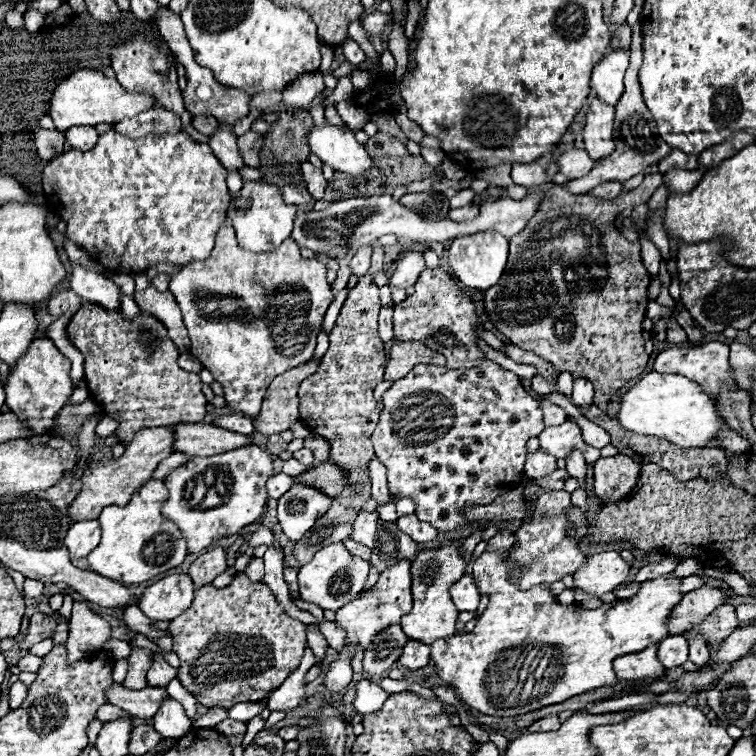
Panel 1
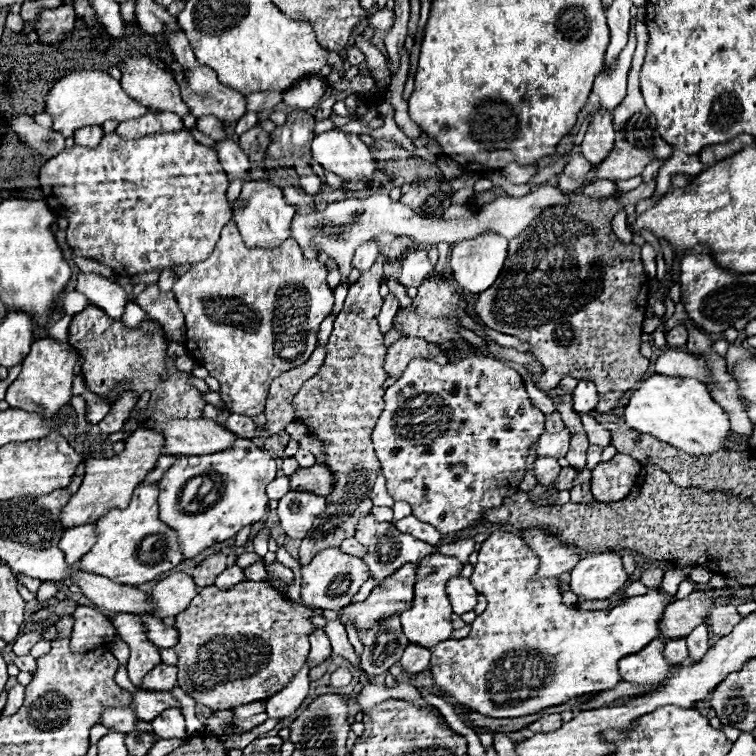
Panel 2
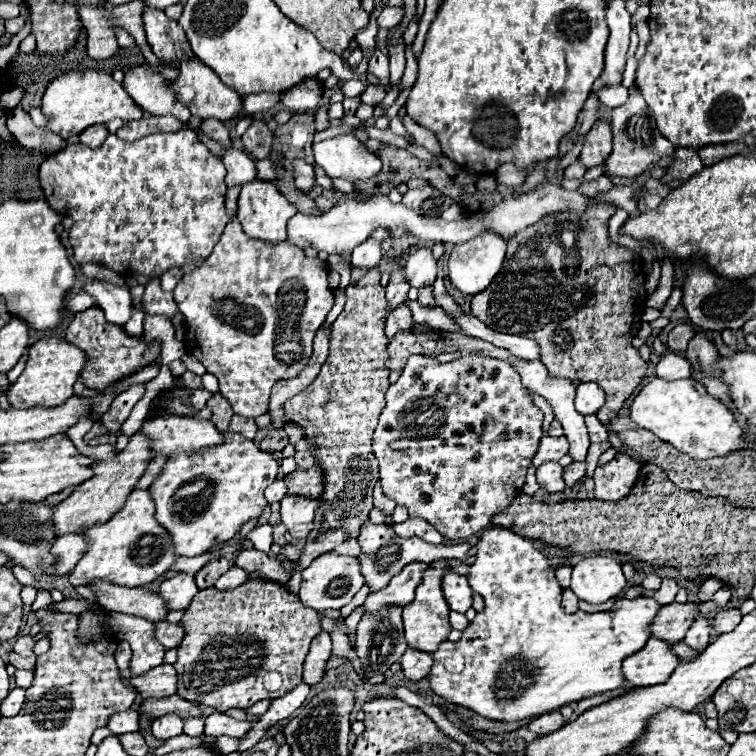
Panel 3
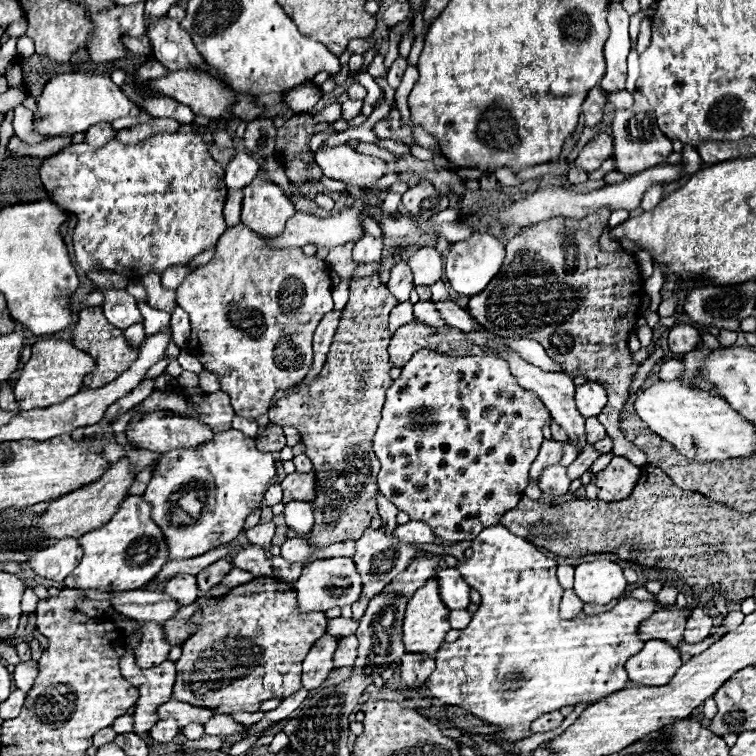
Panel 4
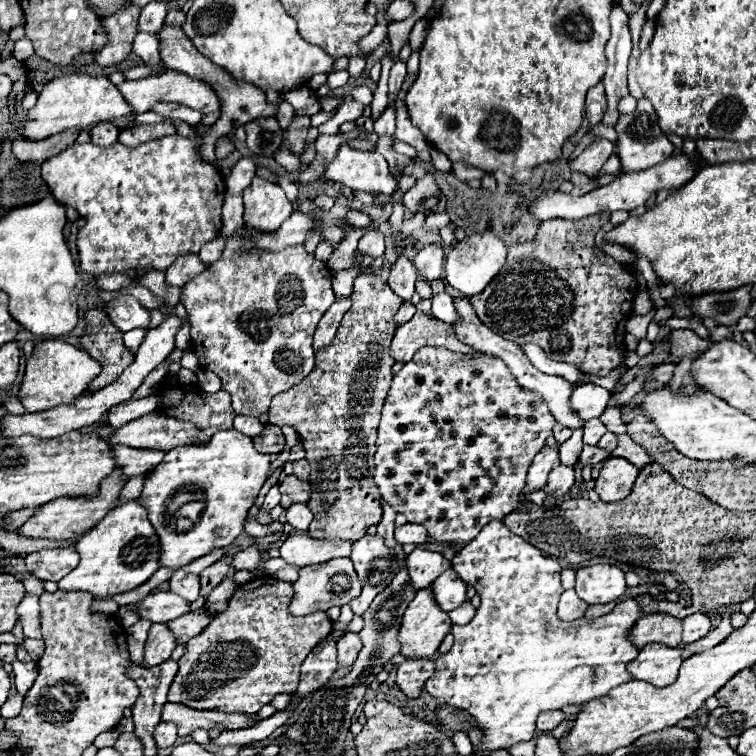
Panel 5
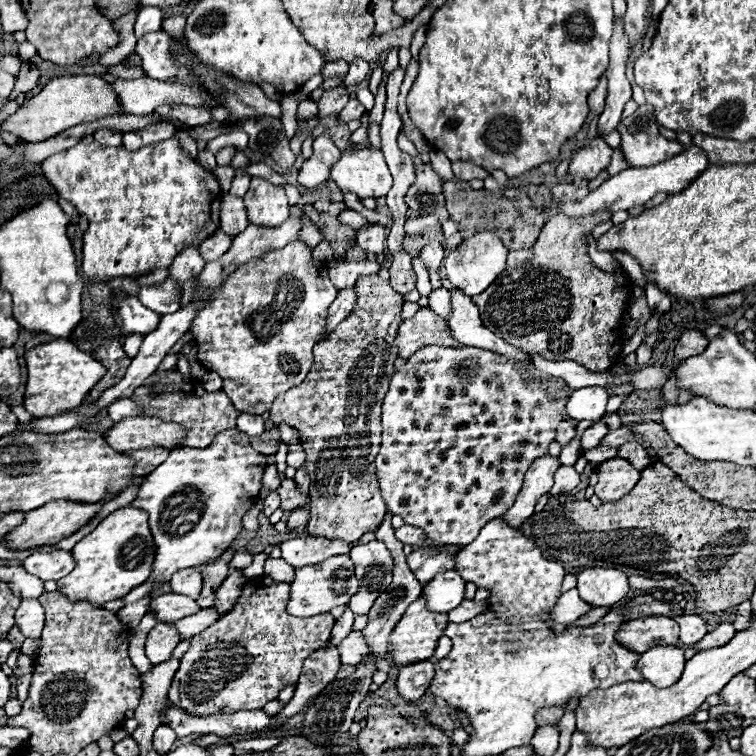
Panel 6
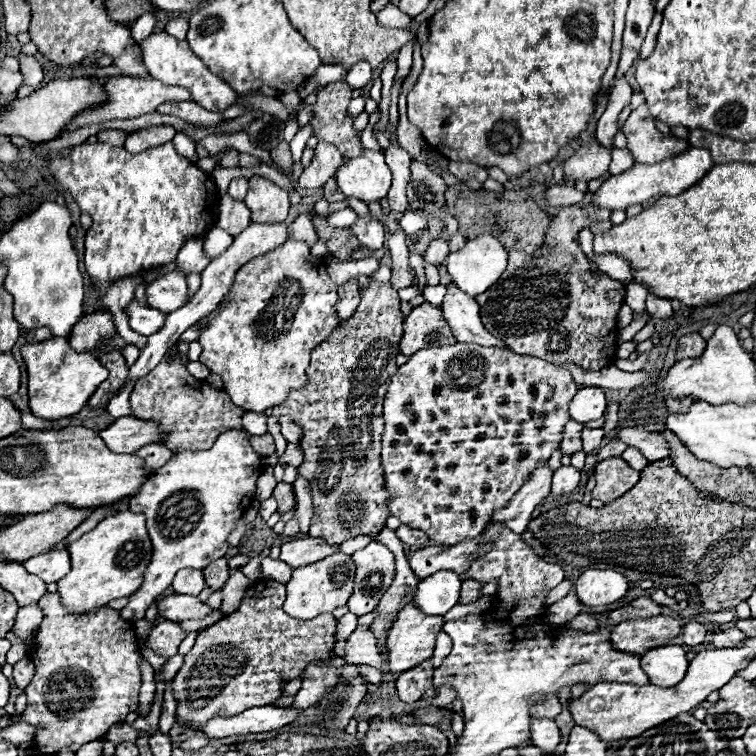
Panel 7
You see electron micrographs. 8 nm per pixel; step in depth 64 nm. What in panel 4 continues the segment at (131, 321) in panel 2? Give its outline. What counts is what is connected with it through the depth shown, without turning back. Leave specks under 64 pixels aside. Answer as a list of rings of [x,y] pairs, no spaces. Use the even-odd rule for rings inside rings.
[[[134,324],[134,326],[130,326],[130,328],[124,330],[124,336],[126,336],[126,340],[132,346],[140,346],[142,340],[146,338],[146,332],[144,332],[144,326],[142,324]]]

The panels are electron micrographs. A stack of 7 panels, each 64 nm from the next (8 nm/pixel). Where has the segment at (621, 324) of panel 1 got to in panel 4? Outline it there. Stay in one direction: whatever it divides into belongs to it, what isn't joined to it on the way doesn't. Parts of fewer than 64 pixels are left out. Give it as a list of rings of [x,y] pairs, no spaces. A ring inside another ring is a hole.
[[[602,208],[596,214],[590,214],[582,220],[574,218],[550,218],[546,222],[534,224],[528,230],[520,232],[506,244],[506,260],[502,270],[492,278],[490,286],[482,294],[470,298],[470,314],[492,334],[502,338],[534,338],[540,342],[552,360],[556,360],[566,374],[572,378],[586,376],[588,380],[606,382],[608,406],[602,410],[598,420],[604,424],[608,436],[614,440],[614,456],[624,456],[636,466],[646,466],[646,454],[624,438],[620,430],[620,410],[628,398],[628,386],[632,376],[638,370],[638,362],[632,360],[628,350],[628,336],[632,324],[640,316],[640,300],[644,296],[644,278],[640,276],[636,258],[630,252],[602,252],[598,248],[598,238],[606,228],[610,210]]]

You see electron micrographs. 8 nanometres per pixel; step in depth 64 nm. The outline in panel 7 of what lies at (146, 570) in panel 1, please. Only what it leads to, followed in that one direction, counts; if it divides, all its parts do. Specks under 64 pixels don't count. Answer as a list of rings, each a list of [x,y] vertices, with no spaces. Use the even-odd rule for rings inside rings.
[[[130,510],[108,516],[82,538],[68,546],[72,570],[58,580],[58,594],[68,612],[94,612],[116,598],[134,594],[142,584],[142,574],[152,556],[152,544],[146,532],[146,516]]]

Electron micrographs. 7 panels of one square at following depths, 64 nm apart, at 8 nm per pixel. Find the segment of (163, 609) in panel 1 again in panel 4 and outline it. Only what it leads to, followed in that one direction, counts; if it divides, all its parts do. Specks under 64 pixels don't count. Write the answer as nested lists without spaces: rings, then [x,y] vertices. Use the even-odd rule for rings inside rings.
[[[176,574],[166,582],[166,594],[178,598],[178,602],[192,604],[198,598],[198,586],[196,586],[196,576],[190,574]]]

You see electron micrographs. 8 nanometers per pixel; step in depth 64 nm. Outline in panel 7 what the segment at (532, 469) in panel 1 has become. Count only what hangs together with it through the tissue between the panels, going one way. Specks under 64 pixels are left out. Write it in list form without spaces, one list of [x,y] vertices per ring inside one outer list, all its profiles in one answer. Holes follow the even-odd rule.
[[[562,466],[554,472],[554,480],[552,480],[552,492],[554,494],[566,494],[572,492],[580,482],[580,472],[572,466]]]

